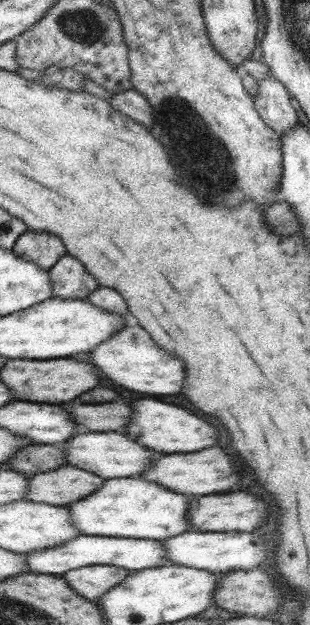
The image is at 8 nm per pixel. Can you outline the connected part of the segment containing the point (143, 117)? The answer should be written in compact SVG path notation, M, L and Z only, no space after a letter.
M135 89L112 94L106 100L115 110L119 110L121 114L130 117L132 121L136 121L139 125L150 127L150 123L155 123L155 114L151 113L151 105L148 103L147 97L139 94Z

